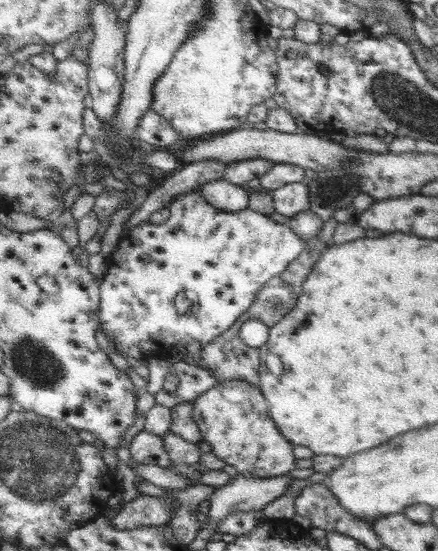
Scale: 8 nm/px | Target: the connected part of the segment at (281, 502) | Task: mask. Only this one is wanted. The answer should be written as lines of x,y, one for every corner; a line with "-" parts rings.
313,472
310,476
298,479
293,478
288,485
287,491
277,498
272,500
266,508
263,508
264,516
269,519
285,519
289,520
296,512
294,502
296,497
301,493
301,489
312,485
316,482
324,482
329,477
329,473
326,472

